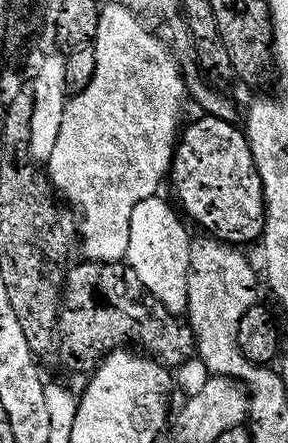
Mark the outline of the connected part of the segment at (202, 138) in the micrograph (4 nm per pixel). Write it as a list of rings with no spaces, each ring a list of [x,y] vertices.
[[[206,113],[198,116],[194,123],[189,123],[186,127],[184,124],[179,142],[173,148],[173,161],[167,179],[170,184],[173,182],[172,198],[176,206],[186,216],[189,214],[199,226],[206,227],[209,230],[206,232],[222,243],[245,245],[241,243],[249,243],[252,239],[253,242],[260,240],[261,233],[265,230],[265,193],[249,139],[238,124],[236,127],[233,119],[221,119]]]

